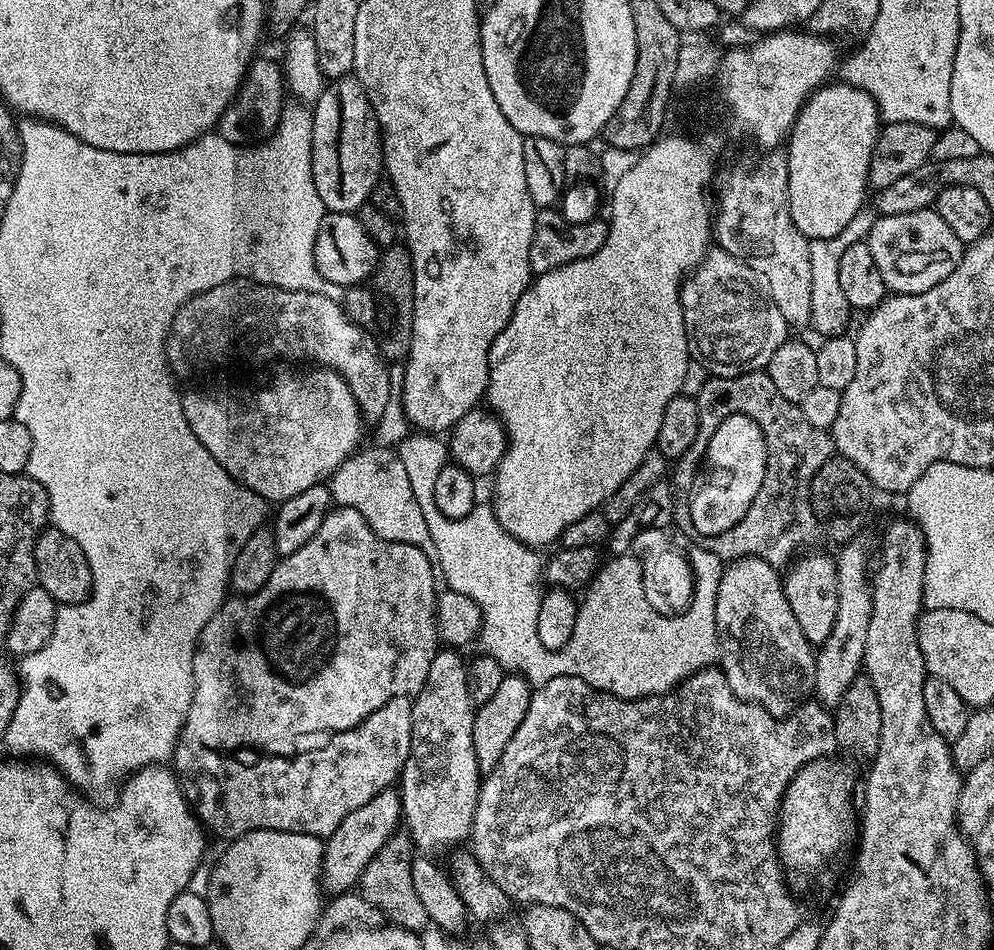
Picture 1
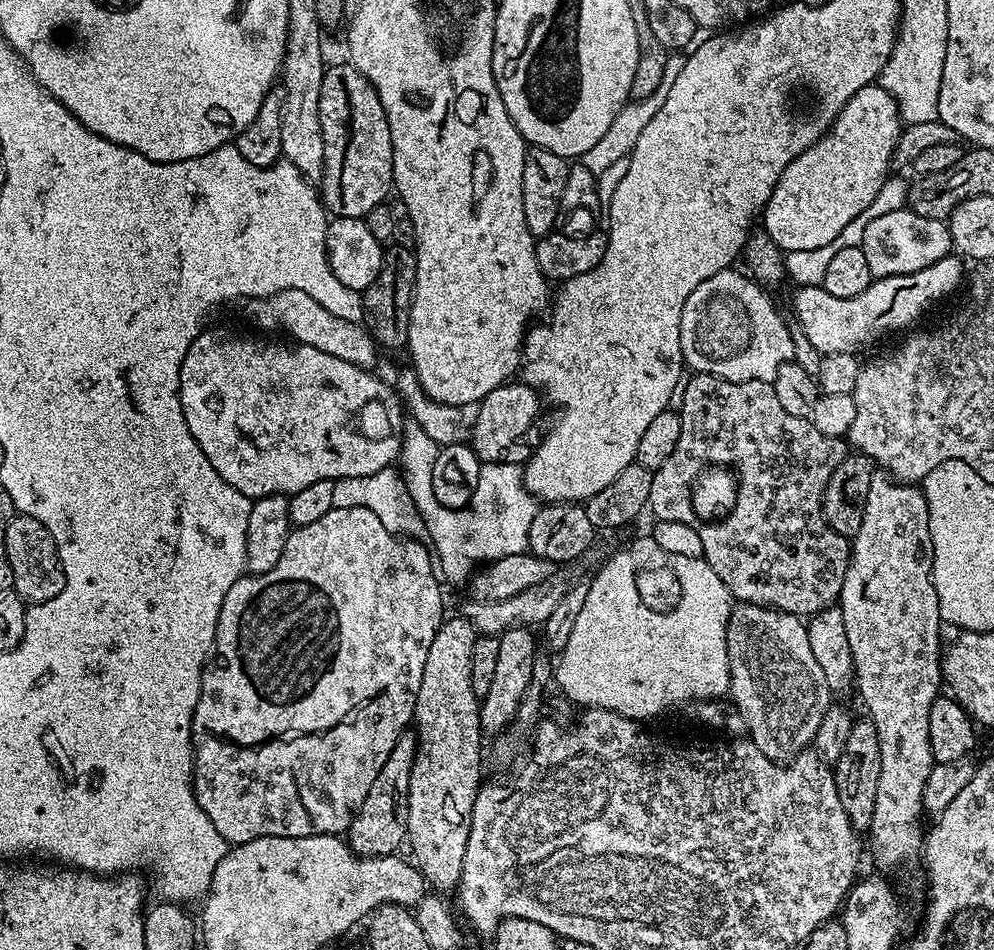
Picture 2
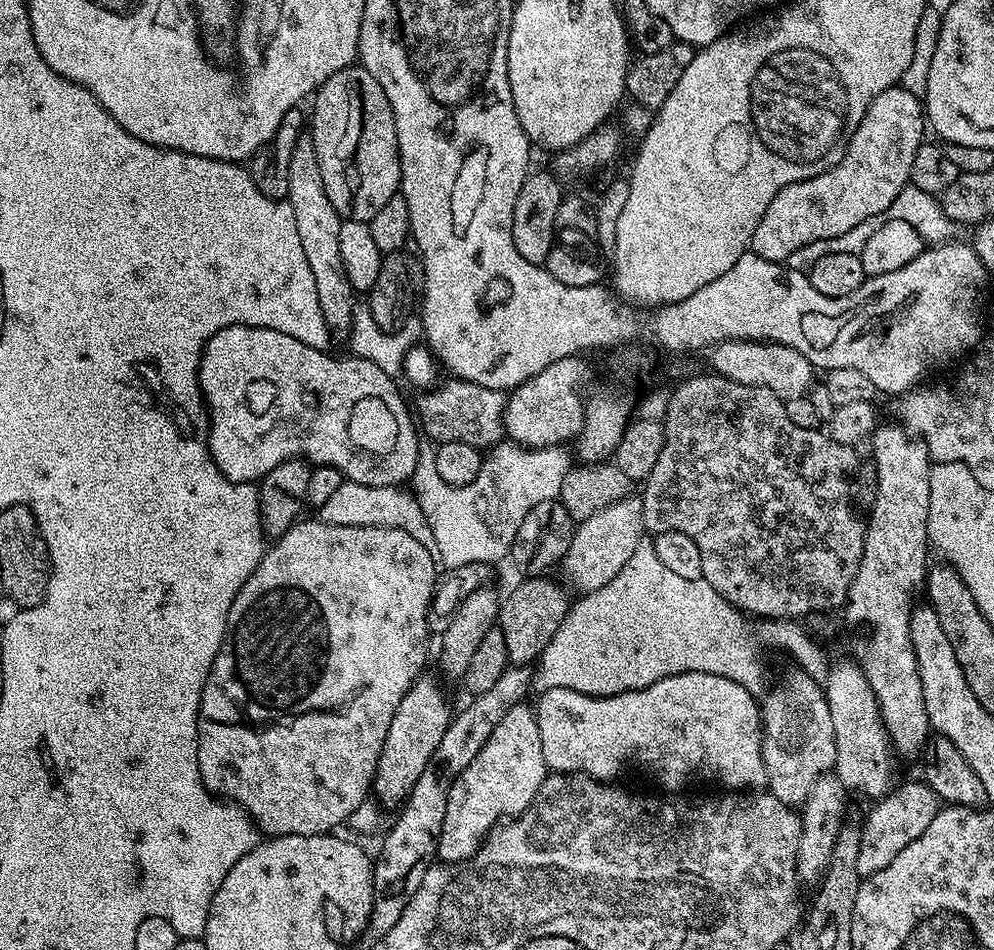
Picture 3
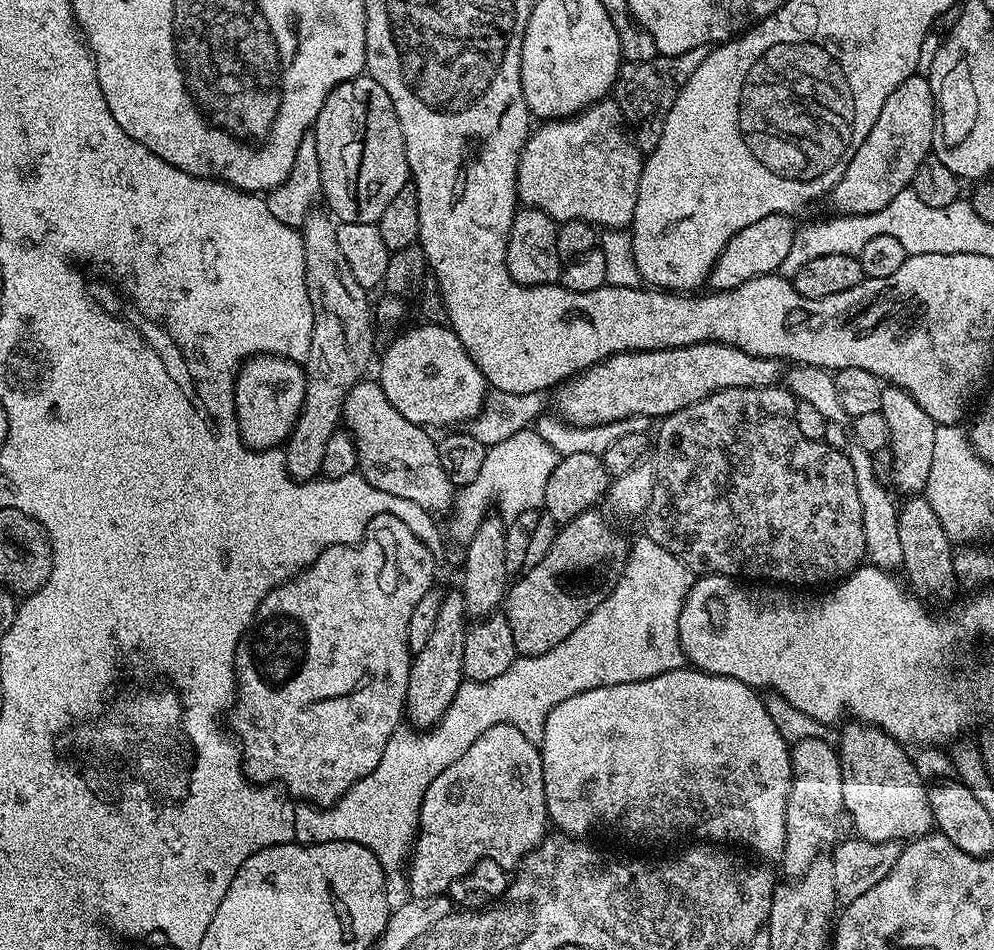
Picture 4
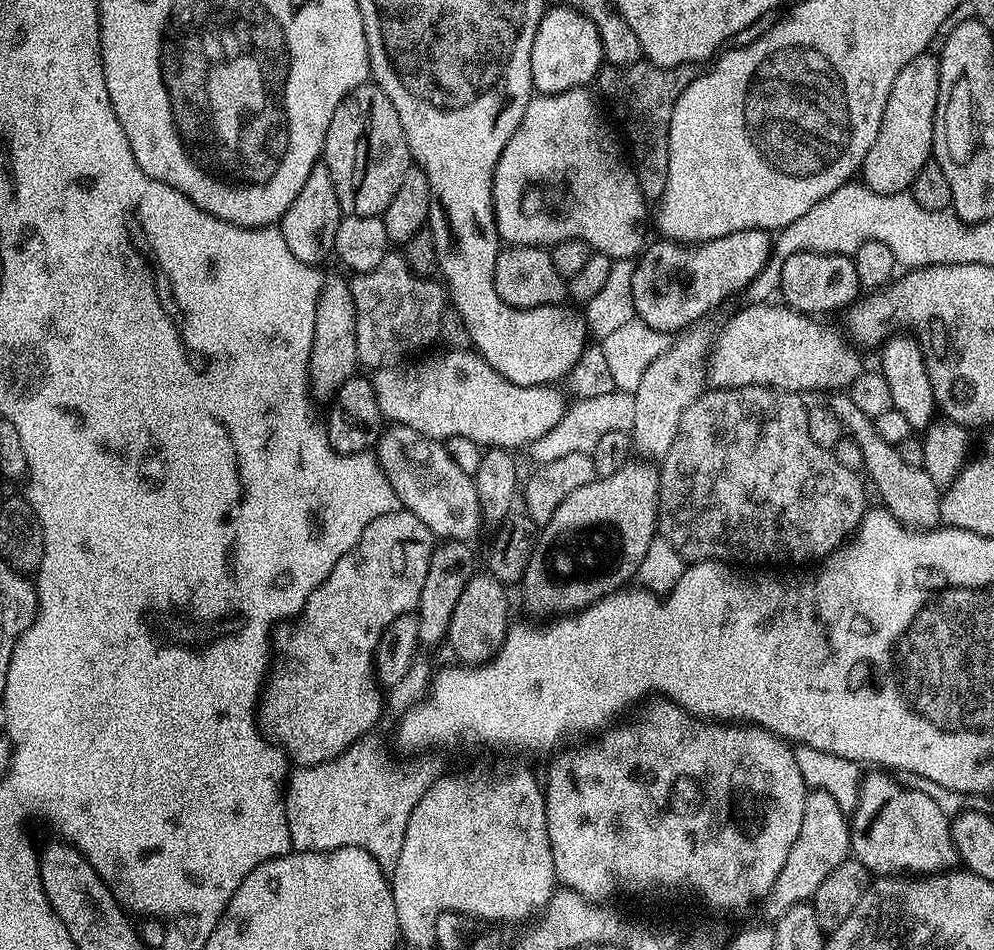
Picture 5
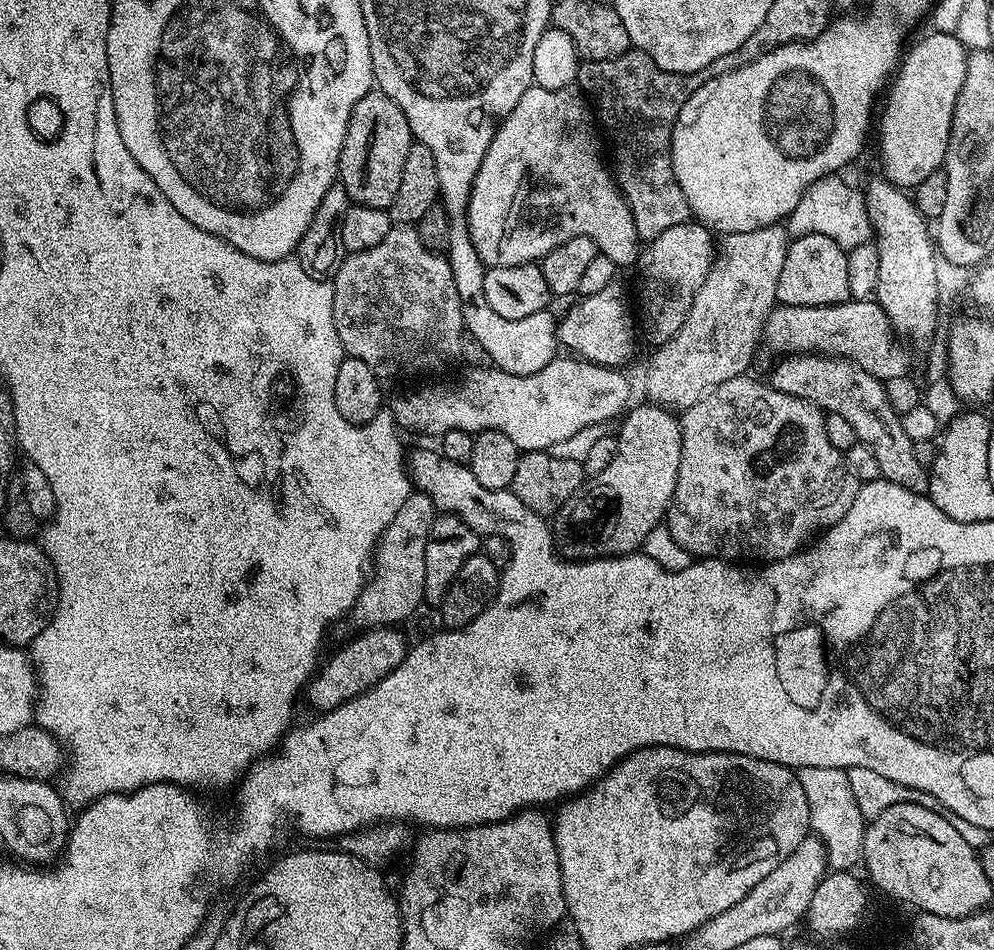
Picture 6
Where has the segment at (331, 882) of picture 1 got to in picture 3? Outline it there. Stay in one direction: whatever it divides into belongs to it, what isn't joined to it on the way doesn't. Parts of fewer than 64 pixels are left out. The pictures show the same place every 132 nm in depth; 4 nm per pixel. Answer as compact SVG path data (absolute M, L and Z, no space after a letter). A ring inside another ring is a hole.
M422 674L417 678L402 698L402 702L398 702L398 710L394 710L390 730L386 730L386 742L382 742L382 754L378 758L372 792L385 809L395 809L407 800L414 790L414 782L422 778L422 770L426 770L434 750L438 750L438 742L442 742L442 734L446 734L454 715L453 709L448 709L443 686L428 675Z

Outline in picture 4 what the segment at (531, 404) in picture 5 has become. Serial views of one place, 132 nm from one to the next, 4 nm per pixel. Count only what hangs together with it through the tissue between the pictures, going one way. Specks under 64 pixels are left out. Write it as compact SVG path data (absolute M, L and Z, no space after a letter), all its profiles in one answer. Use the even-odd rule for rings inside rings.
M425 322L418 324L417 328L406 329L385 350L378 375L382 392L406 422L432 430L463 425L483 406L490 391L489 385L451 327Z

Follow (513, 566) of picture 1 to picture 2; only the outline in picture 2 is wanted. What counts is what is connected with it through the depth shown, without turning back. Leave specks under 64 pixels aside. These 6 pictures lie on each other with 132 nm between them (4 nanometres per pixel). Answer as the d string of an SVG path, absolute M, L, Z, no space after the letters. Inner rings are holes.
M413 418L405 419L398 468L406 482L408 496L414 498L416 512L422 514L427 539L432 539L439 575L445 581L467 581L477 566L527 549L530 522L534 522L538 501L526 490L521 465L486 464L480 469L478 486L465 508L442 506L438 498L434 498L432 485L437 451L438 445L422 430L419 422Z

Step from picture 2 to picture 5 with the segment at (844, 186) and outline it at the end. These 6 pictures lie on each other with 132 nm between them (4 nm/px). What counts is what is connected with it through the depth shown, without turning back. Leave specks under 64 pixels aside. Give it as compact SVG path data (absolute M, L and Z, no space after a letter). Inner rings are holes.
M925 54L906 62L890 86L886 110L882 110L882 126L874 146L864 159L862 183L878 194L898 194L911 189L918 170L929 163L934 138L934 118L938 106L940 61L935 55ZM763 228L738 230L726 234L722 238L702 240L698 244L686 245L675 240L657 239L657 244L649 243L641 251L635 261L634 270L634 310L639 320L654 330L679 333L689 326L695 325L707 312L722 303L727 296L741 293L766 266L772 256L773 237Z

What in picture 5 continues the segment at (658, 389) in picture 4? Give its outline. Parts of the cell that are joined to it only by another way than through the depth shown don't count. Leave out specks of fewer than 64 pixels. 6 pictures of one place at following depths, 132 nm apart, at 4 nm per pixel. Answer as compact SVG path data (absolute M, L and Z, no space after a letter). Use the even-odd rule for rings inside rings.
M780 302L746 305L739 309L724 324L720 333L715 333L711 349L706 357L706 380L712 388L741 388L742 386L766 386L787 392L828 392L847 390L866 371L860 355L861 349L848 339L839 327L823 324L823 319L805 316Z

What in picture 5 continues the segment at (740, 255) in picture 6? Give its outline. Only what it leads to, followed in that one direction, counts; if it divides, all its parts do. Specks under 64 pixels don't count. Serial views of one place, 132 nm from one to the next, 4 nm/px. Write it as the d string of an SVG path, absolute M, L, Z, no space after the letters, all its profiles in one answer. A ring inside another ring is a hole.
M692 326L681 331L673 339L664 354L650 363L642 374L642 382L632 393L635 417L630 431L632 447L641 457L652 462L659 462L674 446L674 434L678 434L678 422L690 402L700 397L706 388L706 357L711 349L713 337L708 336L704 326Z

